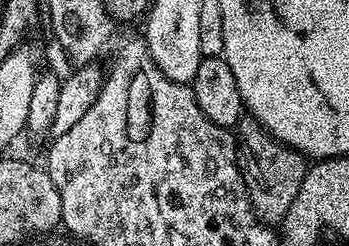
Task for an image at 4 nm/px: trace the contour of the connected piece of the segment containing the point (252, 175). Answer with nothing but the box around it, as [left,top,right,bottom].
[234,115,309,223]

